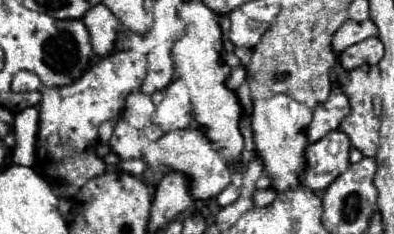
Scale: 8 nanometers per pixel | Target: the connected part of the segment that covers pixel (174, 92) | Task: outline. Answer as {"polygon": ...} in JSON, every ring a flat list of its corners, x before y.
{"polygon":[[178,79,164,90,165,97,156,105,156,123,162,131,186,129,192,123,192,103,186,101,186,85]]}

